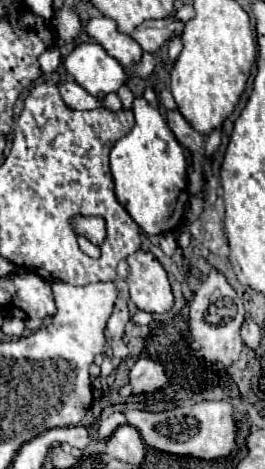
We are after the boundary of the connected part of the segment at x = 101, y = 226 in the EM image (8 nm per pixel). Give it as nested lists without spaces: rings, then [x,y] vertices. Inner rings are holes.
[[[76,215],[76,217],[72,217],[72,227],[74,227],[76,235],[86,237],[94,245],[98,245],[106,239],[106,223],[102,221],[102,217]]]

